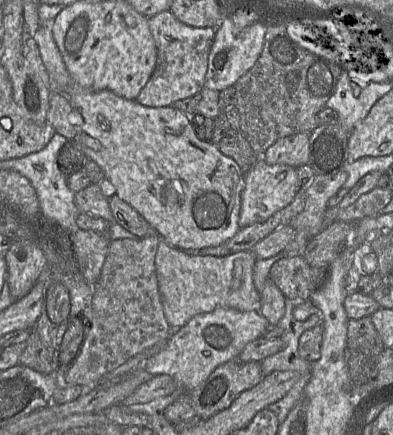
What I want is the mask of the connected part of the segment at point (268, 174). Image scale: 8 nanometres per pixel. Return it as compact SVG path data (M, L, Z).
M261 157L245 174L245 188L241 196L239 226L244 228L255 223L262 223L272 215L288 206L301 190L296 168L286 164L267 164Z

